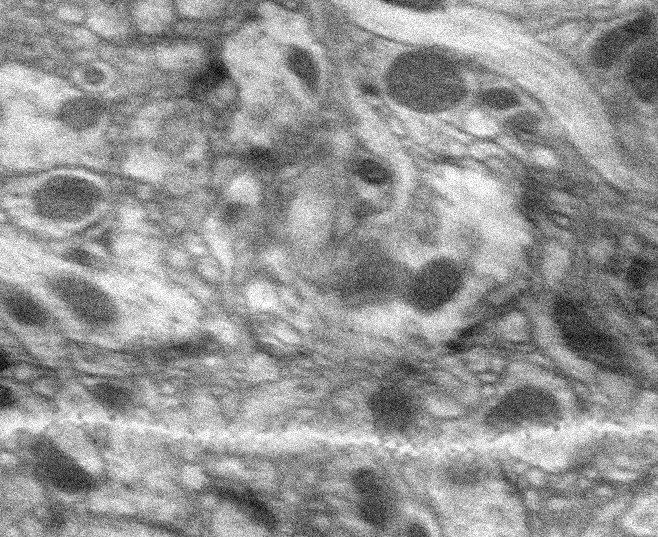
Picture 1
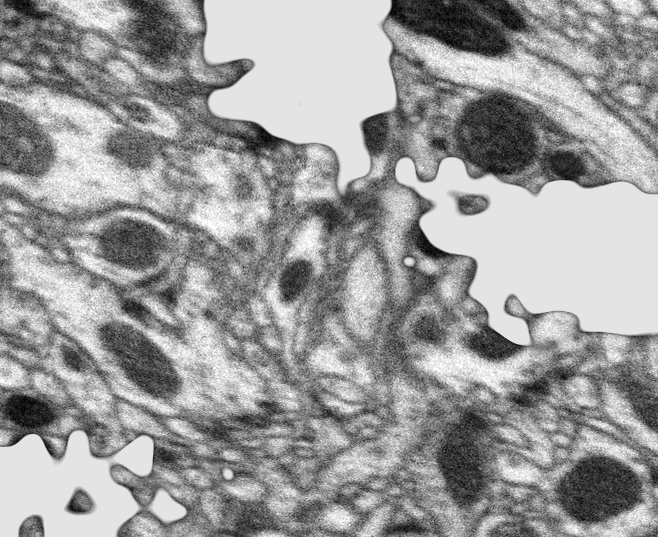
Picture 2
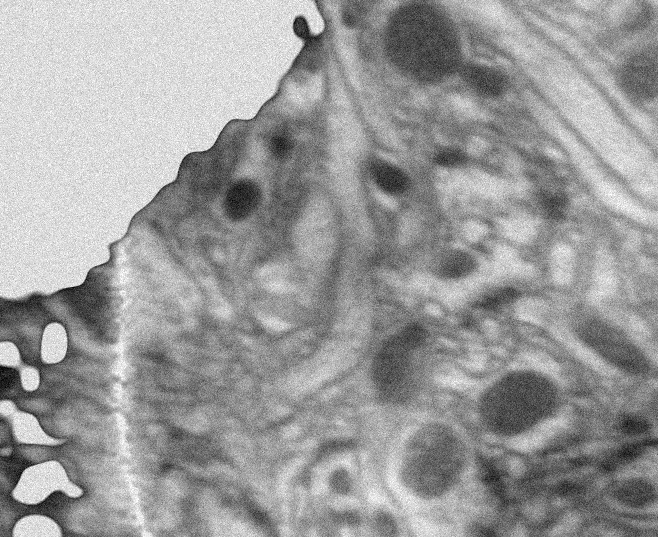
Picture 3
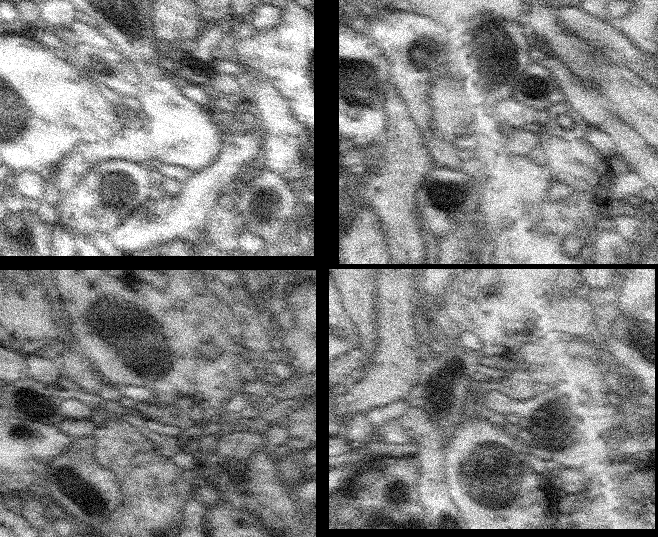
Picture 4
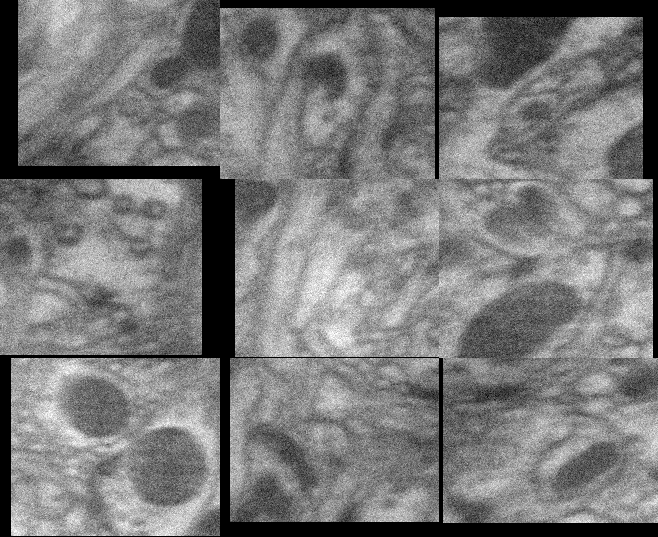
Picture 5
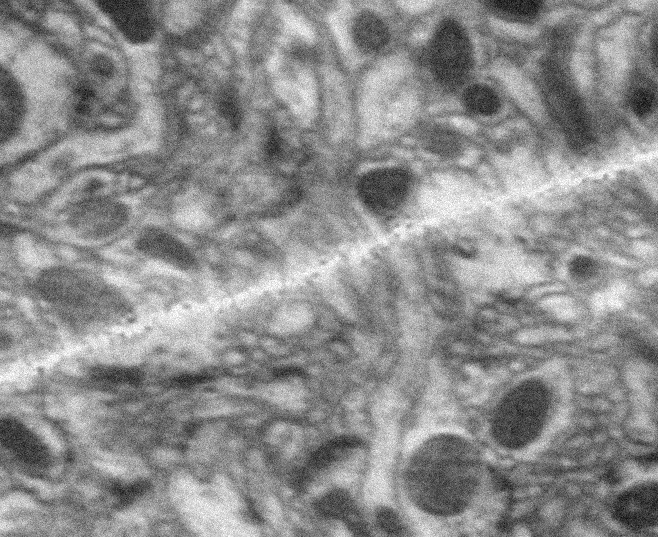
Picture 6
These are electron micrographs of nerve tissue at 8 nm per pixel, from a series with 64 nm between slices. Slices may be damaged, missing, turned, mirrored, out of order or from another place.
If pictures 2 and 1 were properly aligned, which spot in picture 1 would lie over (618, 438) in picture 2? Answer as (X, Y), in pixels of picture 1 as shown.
(545, 369)

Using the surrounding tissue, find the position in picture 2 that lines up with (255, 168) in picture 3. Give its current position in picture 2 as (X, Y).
(307, 244)

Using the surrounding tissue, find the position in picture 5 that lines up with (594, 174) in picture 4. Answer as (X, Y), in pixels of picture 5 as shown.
(90, 157)

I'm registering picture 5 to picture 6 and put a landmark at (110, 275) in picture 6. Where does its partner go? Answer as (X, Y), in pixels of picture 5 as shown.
(497, 289)

